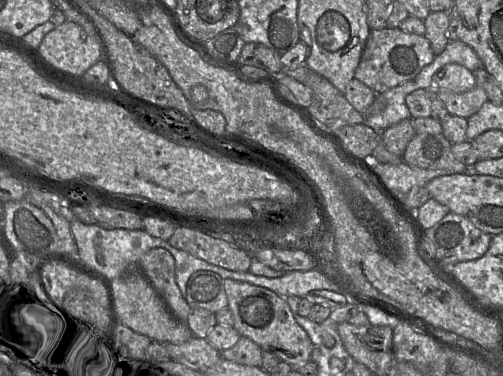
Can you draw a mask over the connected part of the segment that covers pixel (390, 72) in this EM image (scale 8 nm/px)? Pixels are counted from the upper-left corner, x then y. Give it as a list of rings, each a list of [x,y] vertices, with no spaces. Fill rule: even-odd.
[[[400,28],[371,30],[354,77],[376,94],[382,94],[414,79],[435,55],[425,36],[403,32]]]

